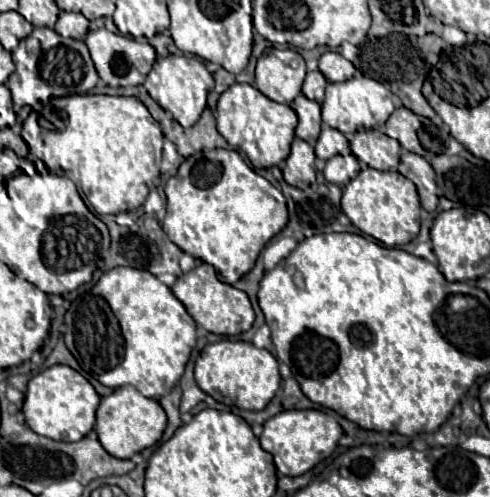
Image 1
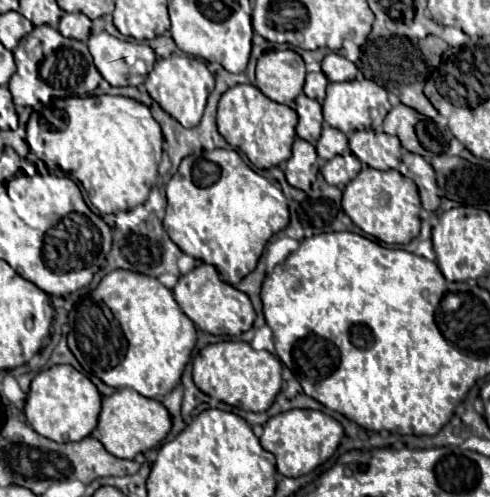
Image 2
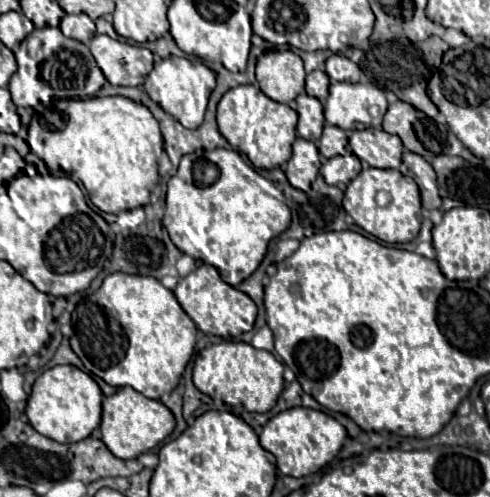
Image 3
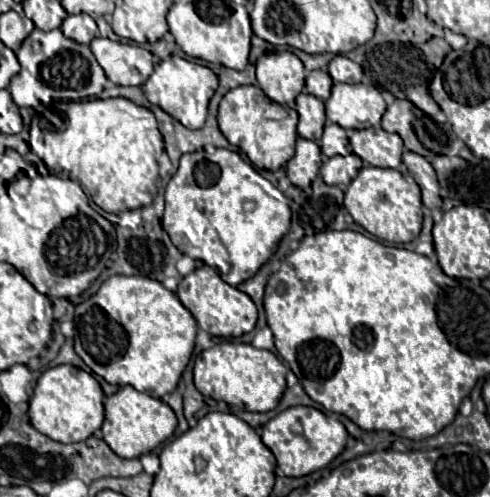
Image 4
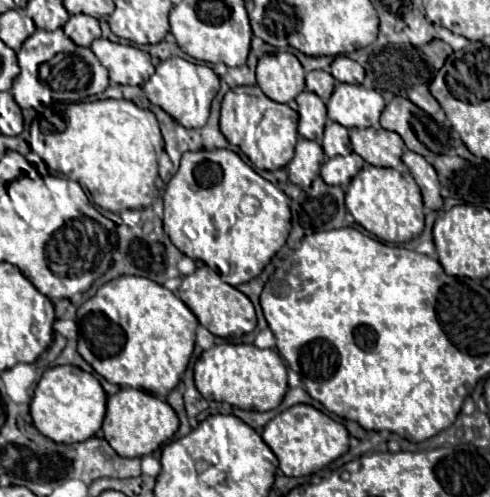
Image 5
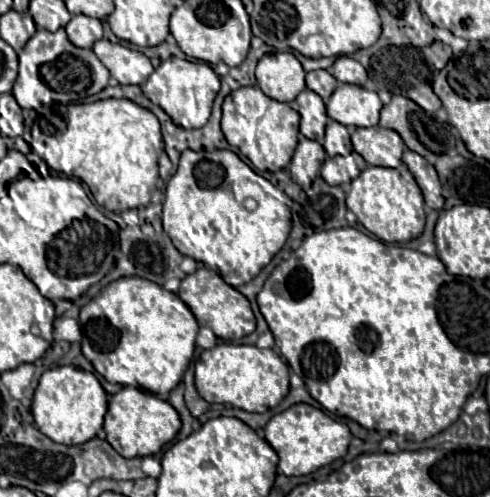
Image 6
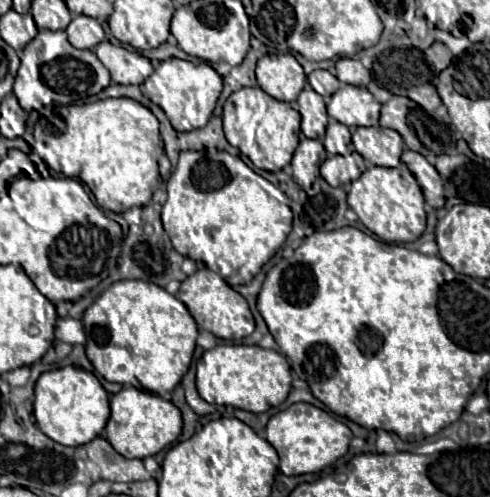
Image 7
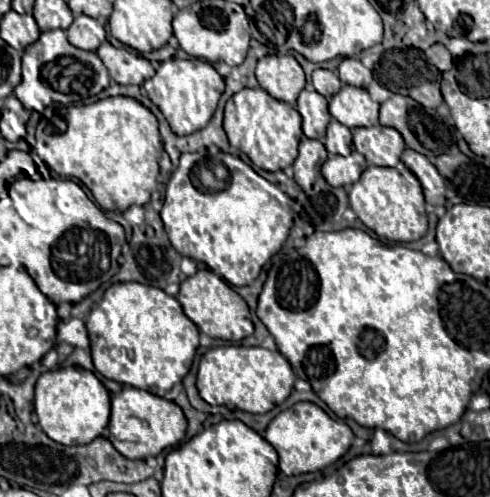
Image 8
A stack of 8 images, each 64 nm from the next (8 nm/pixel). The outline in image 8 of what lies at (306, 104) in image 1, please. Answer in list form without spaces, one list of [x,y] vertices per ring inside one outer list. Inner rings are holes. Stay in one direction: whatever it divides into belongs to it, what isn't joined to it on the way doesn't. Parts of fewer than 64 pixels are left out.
[[[302,90],[298,96],[298,112],[302,116],[302,130],[308,138],[324,142],[326,126],[330,120],[328,114],[328,102],[324,96],[320,96],[316,90]]]

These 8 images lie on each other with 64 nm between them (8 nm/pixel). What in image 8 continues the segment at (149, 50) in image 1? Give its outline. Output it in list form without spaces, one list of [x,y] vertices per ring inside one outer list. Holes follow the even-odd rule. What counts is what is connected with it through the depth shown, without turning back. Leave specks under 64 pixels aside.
[[[104,42],[96,54],[108,68],[110,78],[118,84],[142,84],[146,78],[154,76],[154,68],[144,56],[124,48],[114,48],[110,42]]]

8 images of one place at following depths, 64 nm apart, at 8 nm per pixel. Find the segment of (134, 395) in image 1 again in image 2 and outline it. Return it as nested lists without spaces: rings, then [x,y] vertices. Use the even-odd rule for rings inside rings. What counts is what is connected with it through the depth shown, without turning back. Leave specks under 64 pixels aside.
[[[120,388],[114,394],[102,398],[102,412],[98,418],[100,442],[116,458],[132,460],[136,454],[158,446],[170,432],[170,426],[172,422],[168,410],[158,400],[146,398],[132,388]]]

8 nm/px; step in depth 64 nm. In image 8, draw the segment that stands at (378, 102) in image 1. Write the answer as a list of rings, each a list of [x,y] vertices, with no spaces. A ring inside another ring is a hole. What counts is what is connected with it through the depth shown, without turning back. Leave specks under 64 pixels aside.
[[[342,86],[330,98],[330,114],[348,128],[376,126],[378,124],[378,102],[374,102],[364,88]]]

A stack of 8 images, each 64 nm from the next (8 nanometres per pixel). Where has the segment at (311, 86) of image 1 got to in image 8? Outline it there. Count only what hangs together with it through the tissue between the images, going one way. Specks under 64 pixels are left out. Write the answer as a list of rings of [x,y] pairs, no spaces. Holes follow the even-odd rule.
[[[314,70],[314,72],[312,72],[312,86],[314,86],[314,90],[316,90],[318,94],[330,98],[330,96],[334,96],[334,94],[342,88],[342,82],[340,82],[340,78],[338,78],[334,72],[330,72],[330,70]]]

